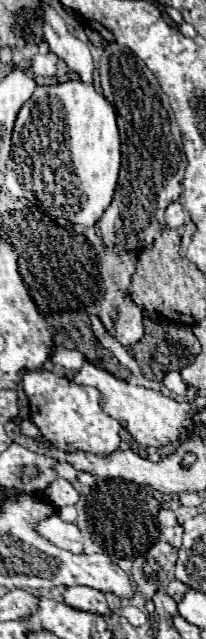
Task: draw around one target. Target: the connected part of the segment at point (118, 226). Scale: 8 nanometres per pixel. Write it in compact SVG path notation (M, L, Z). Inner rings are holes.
M108 43L100 57L102 95L118 113L122 139L122 169L116 187L116 199L104 211L98 227L102 233L102 297L96 303L102 325L114 333L122 345L138 343L144 336L143 313L130 299L130 281L142 249L150 247L162 231L164 209L182 195L182 177L188 161L184 159L182 135L178 131L166 93L160 89L154 73L128 47Z

